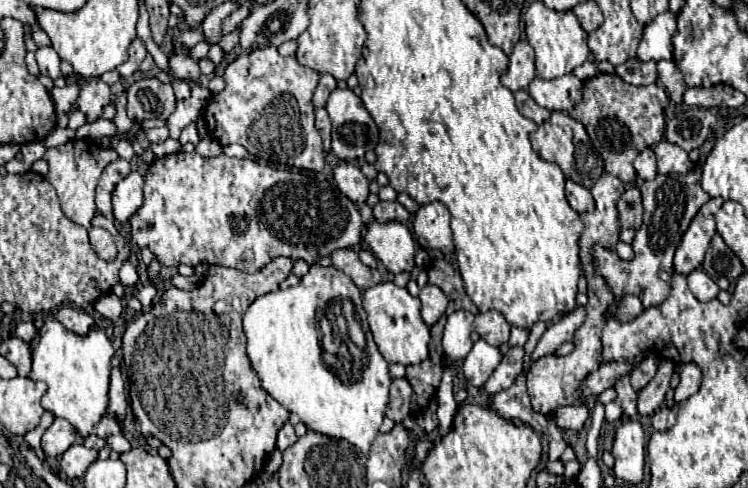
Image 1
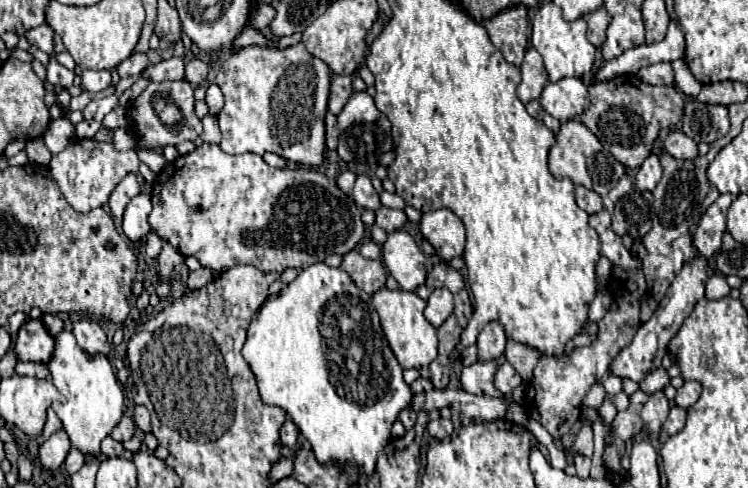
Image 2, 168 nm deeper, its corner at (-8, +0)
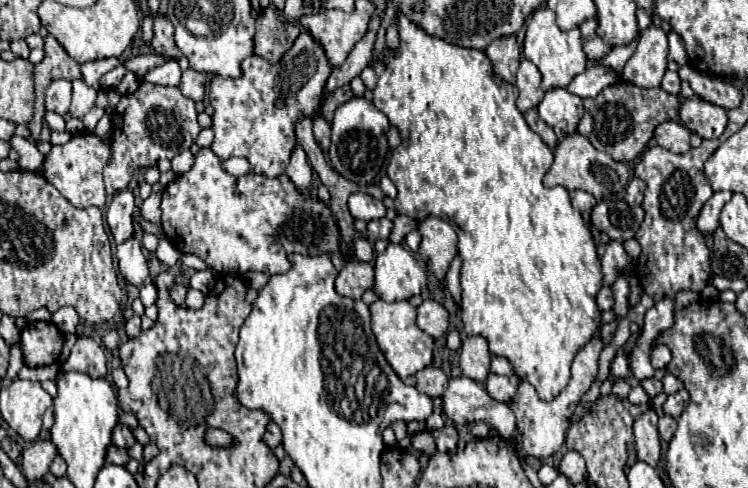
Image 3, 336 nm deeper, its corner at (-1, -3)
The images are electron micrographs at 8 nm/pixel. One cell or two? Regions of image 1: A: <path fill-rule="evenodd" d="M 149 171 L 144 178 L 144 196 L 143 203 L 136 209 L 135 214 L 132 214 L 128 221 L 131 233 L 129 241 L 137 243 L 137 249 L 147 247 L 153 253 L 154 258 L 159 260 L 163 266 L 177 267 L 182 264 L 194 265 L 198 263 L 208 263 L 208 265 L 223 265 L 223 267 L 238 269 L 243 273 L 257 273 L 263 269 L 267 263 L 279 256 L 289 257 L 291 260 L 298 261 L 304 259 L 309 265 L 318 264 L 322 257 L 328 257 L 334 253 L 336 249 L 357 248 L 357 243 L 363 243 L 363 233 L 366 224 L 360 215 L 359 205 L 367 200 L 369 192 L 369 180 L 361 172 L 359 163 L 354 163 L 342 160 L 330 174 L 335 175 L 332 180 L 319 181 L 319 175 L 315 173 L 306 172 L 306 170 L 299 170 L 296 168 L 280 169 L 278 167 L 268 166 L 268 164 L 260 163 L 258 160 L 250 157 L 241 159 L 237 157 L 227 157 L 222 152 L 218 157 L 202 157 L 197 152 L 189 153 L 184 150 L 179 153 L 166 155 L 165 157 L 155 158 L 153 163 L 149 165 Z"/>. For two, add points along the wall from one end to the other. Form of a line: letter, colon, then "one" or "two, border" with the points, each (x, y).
A: two, border (332, 180), (346, 196), (358, 205)

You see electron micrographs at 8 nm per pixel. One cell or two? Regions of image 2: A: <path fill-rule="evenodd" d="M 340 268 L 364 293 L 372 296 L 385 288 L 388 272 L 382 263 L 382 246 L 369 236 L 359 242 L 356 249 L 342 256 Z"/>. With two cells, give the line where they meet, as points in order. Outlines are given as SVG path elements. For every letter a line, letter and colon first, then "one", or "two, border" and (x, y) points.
A: two, border (356, 248), (366, 258), (381, 260)

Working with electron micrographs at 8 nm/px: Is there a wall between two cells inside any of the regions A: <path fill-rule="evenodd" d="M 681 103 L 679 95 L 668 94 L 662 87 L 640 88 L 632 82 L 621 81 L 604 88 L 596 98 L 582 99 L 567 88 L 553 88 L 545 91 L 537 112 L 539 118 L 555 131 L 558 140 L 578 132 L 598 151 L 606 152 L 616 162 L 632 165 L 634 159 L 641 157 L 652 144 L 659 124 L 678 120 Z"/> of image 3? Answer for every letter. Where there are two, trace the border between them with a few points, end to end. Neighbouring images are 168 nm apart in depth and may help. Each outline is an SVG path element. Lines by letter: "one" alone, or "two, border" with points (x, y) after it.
A: two, border (583, 99), (584, 111), (577, 124), (577, 131)

